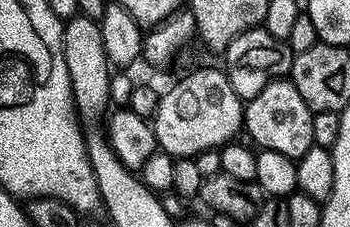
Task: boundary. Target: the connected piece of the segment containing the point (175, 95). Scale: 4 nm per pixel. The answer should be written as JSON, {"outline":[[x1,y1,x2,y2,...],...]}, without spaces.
{"outline":[[195,70,187,74,171,91,160,93,153,127,158,149,173,159,195,158,206,150,219,150,244,129,245,102,233,92,226,73,219,70]]}

